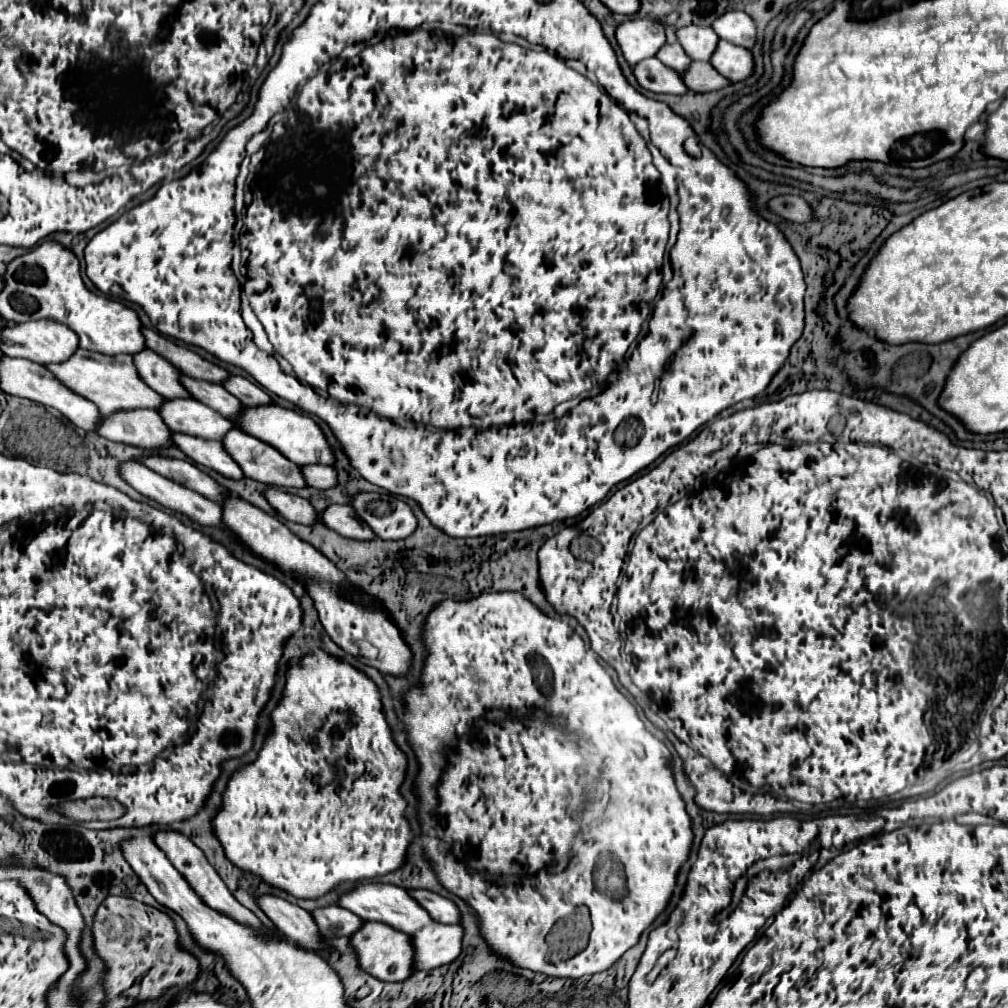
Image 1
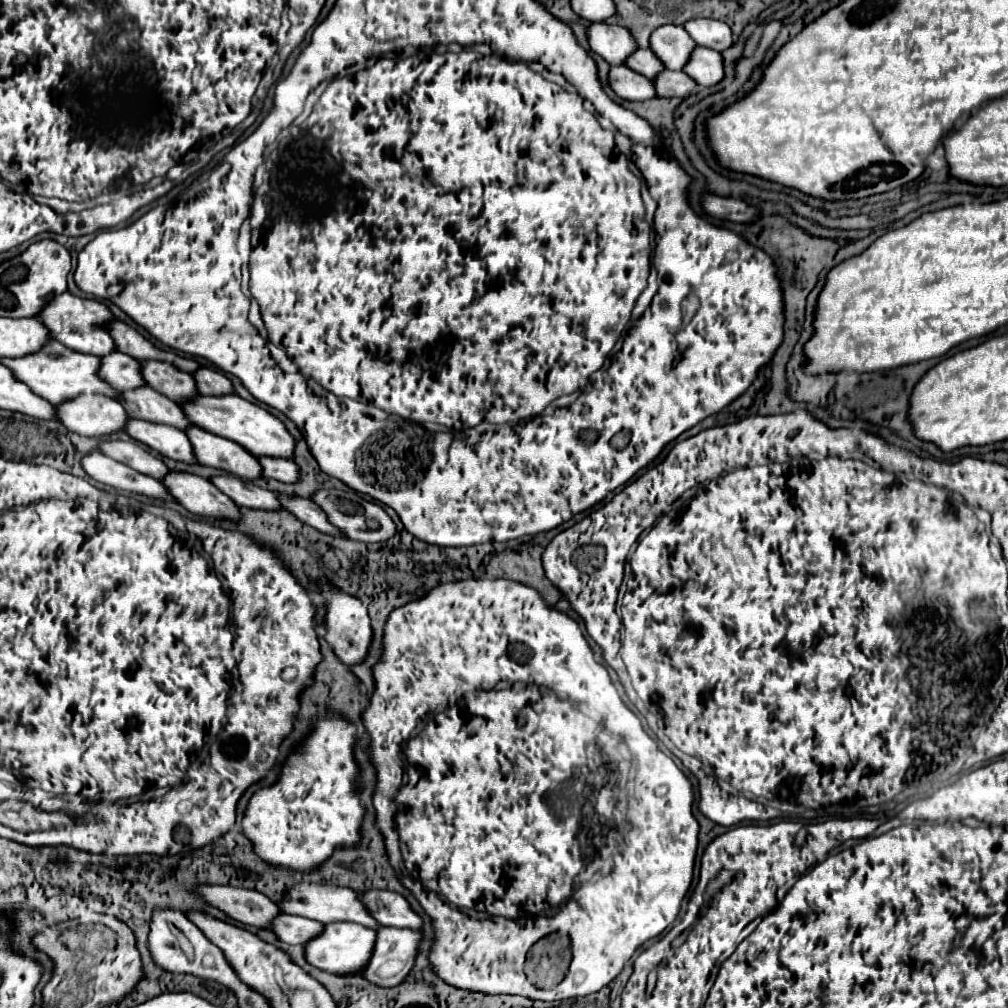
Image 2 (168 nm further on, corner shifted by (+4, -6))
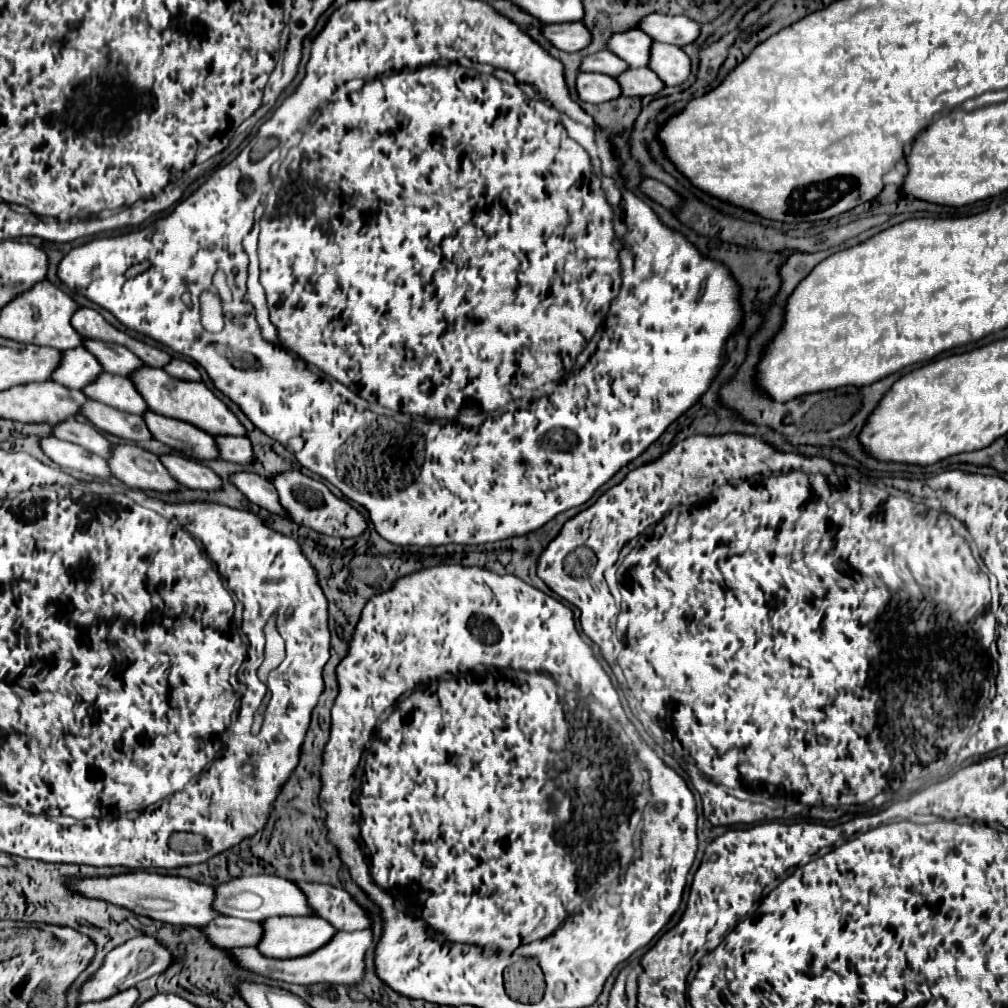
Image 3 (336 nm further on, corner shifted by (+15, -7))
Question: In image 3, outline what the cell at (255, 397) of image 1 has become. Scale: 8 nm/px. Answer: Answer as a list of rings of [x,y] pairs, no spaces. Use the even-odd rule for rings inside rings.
[[[174,358],[168,368],[164,368],[170,376],[178,378],[178,380],[188,380],[188,382],[198,382],[200,380],[200,372],[196,370],[194,364],[186,362],[186,360],[180,360],[180,358]]]

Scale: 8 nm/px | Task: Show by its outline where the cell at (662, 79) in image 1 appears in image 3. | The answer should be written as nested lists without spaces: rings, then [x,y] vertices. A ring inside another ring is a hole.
[[[580,72],[576,88],[578,88],[578,96],[584,102],[592,102],[592,104],[602,104],[622,96],[622,88],[614,76],[596,74],[596,72]]]

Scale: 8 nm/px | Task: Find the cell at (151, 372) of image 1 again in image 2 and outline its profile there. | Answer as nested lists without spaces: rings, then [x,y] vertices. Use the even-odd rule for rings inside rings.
[[[111,351],[109,355],[101,357],[99,377],[113,389],[129,391],[143,385],[143,377],[139,375],[137,359],[123,355],[119,351]]]

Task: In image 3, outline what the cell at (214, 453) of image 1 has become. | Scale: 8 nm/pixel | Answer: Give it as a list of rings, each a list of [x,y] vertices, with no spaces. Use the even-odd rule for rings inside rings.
[[[86,400],[82,406],[82,414],[102,432],[114,434],[118,438],[130,440],[130,442],[146,442],[152,440],[148,426],[144,424],[142,416],[134,416],[128,412],[120,412],[116,408],[110,408],[106,404],[100,404],[96,400]]]

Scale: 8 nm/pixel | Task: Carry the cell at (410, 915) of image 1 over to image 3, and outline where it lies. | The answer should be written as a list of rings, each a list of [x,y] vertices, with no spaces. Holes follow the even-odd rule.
[[[266,874],[242,876],[242,878],[216,886],[214,908],[224,916],[254,920],[254,922],[262,922],[272,916],[312,916],[312,908],[304,892],[300,892],[300,888],[294,882],[278,878],[278,876],[266,876]]]

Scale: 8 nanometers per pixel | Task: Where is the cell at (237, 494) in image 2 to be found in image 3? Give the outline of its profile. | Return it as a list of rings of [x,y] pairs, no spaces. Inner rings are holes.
[[[160,456],[160,460],[164,462],[164,466],[168,468],[168,472],[184,486],[192,488],[192,490],[206,490],[206,492],[216,492],[222,490],[222,480],[216,472],[212,472],[212,468],[198,464],[196,460],[184,458],[184,456]]]

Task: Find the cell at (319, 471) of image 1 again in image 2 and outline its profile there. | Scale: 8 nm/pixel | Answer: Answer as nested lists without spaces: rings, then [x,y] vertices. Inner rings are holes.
[[[255,457],[261,465],[261,473],[263,477],[271,477],[271,479],[277,479],[277,481],[285,481],[285,483],[295,483],[297,479],[297,465],[289,459],[283,459],[283,457]]]

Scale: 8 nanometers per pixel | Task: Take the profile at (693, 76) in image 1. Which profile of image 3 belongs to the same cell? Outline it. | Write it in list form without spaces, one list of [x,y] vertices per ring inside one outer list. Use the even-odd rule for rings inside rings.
[[[628,68],[618,76],[624,96],[652,96],[664,90],[664,82],[650,68]]]

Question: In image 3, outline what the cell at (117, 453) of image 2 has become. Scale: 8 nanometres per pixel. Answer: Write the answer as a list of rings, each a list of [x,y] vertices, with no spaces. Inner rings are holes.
[[[66,420],[64,424],[54,426],[54,436],[60,440],[78,444],[88,452],[102,456],[104,460],[112,458],[112,442],[90,424],[82,424],[78,420]]]

